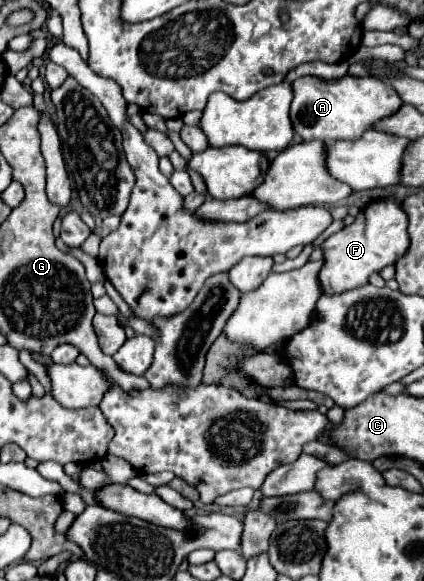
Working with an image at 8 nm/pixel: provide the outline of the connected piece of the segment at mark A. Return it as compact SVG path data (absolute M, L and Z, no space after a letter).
M345 74L337 80L323 80L317 76L297 78L293 84L293 102L291 102L291 124L293 130L303 140L355 140L365 130L371 128L369 122L377 122L387 114L393 114L403 102L395 94L395 90L373 76L351 76Z

